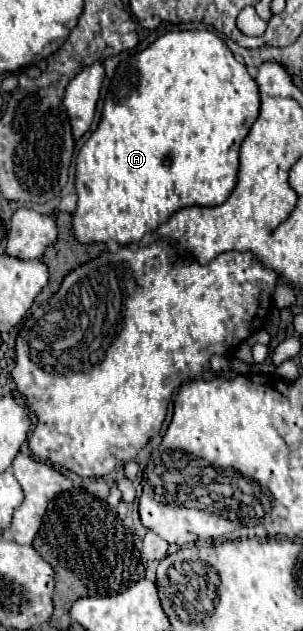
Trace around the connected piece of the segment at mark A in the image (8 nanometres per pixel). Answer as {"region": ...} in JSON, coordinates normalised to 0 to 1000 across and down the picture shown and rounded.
{"region":[[[693,48],[554,51],[482,79],[396,98],[383,124],[363,127],[330,197],[251,250],[257,326],[238,339],[251,380],[264,387],[350,380],[403,390],[449,387],[594,330],[733,323],[779,295],[785,238],[851,187],[851,174],[851,133]]]}

